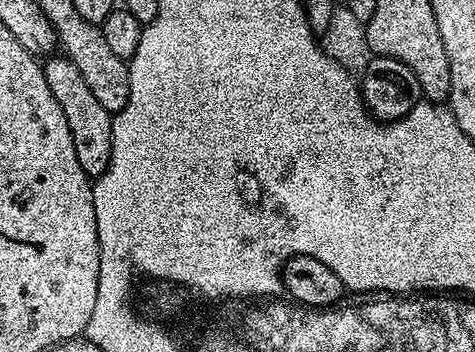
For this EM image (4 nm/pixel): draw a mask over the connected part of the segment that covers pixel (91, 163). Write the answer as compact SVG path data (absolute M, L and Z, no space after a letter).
M50 56L42 62L44 80L48 80L48 88L52 88L52 96L56 96L56 104L64 112L64 120L68 120L68 132L72 132L72 148L76 148L76 160L80 160L80 168L91 180L99 178L108 168L108 160L112 160L112 115L106 111L104 104L96 100L96 95L88 88L84 76L80 76L76 64L65 56Z

